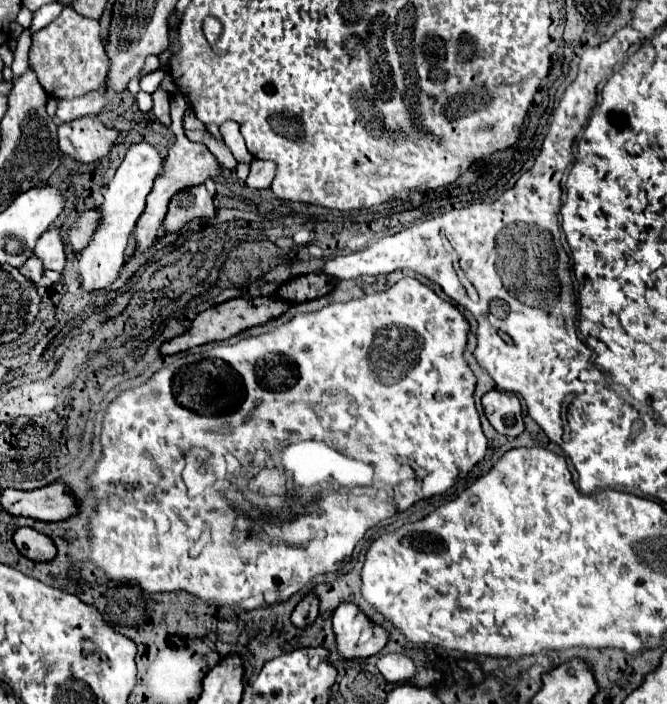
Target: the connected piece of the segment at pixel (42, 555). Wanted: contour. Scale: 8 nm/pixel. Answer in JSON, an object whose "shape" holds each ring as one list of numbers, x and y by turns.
{"shape":[[28,526,18,528,14,532,14,544,20,550,20,554,24,554,34,562,48,562,56,556,54,542,46,534]]}

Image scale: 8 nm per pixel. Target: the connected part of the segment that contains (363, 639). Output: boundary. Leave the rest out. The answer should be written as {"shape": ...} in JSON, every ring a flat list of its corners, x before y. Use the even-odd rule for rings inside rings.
{"shape":[[342,604,336,608,334,616,336,648,340,658,368,658,378,654,388,640,388,632,372,624,354,604]]}

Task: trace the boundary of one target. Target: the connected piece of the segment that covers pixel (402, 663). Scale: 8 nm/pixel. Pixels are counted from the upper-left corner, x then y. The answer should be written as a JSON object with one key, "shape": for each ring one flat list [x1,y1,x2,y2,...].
{"shape":[[388,654,388,656,382,656,376,666,378,666,380,674,388,682,392,682,392,684,410,682,416,676,416,664,412,662,412,658,408,658,404,654]]}

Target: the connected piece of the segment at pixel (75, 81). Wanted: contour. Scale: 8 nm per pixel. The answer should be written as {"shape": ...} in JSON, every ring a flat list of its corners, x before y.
{"shape":[[66,6,54,22,50,22,48,26,44,26,42,30,38,30,34,34,32,48,30,48,30,64,32,64,40,84,44,86,44,90,54,98,78,98,78,96,84,96,86,92,106,88,110,58,106,54,106,42,100,36,100,22,80,16,72,6]]}

